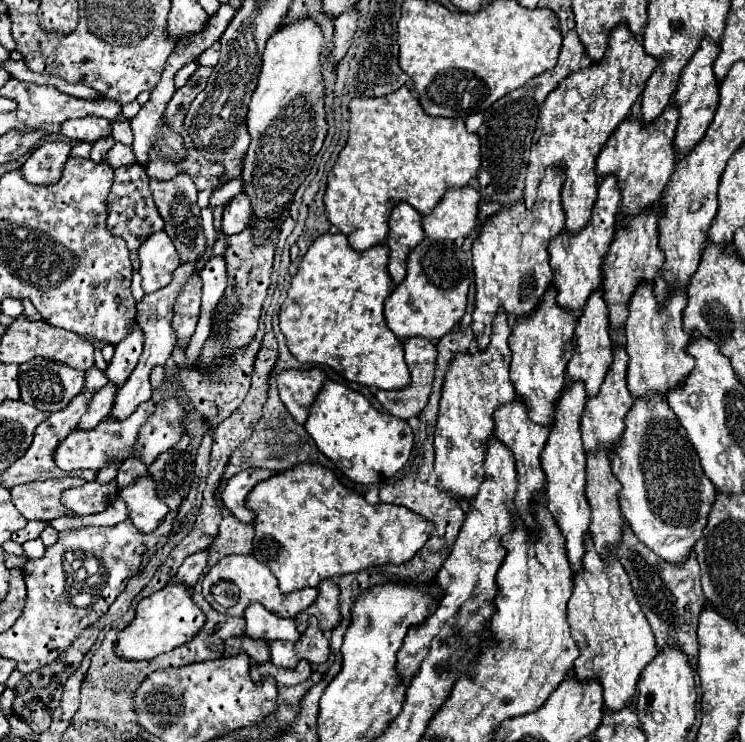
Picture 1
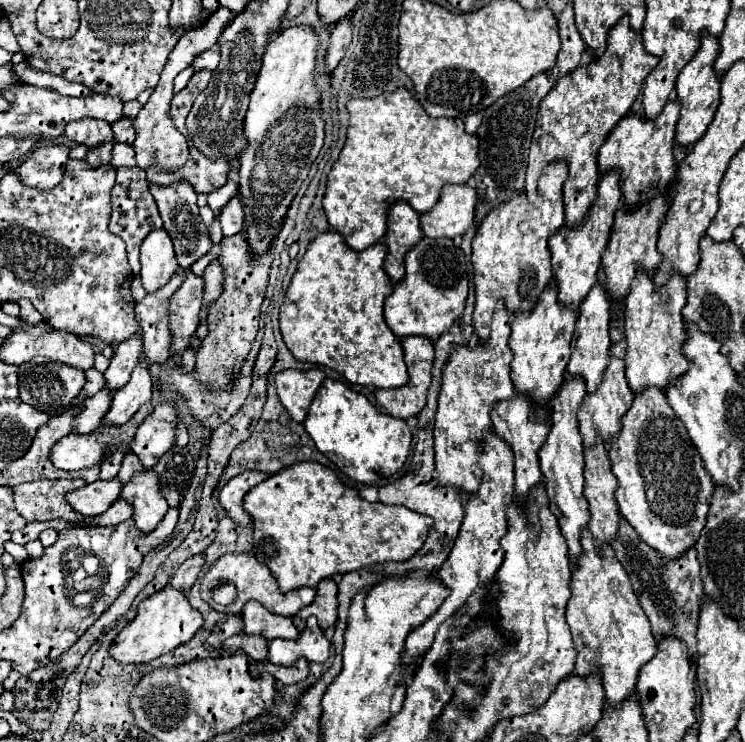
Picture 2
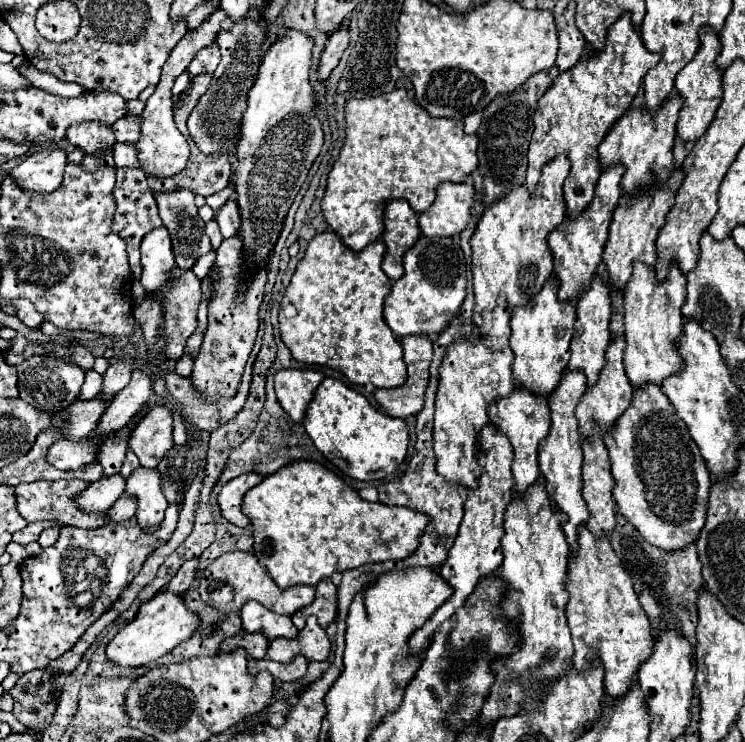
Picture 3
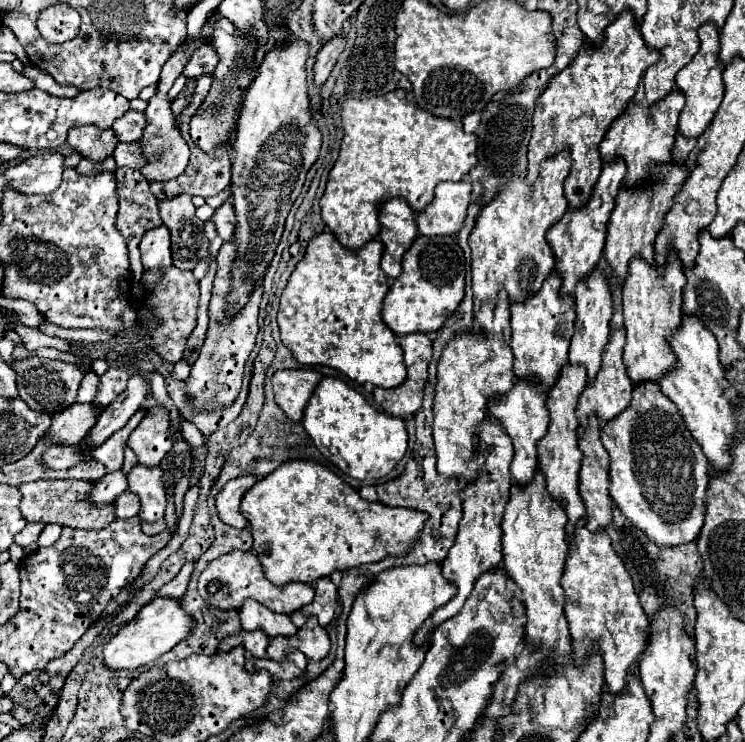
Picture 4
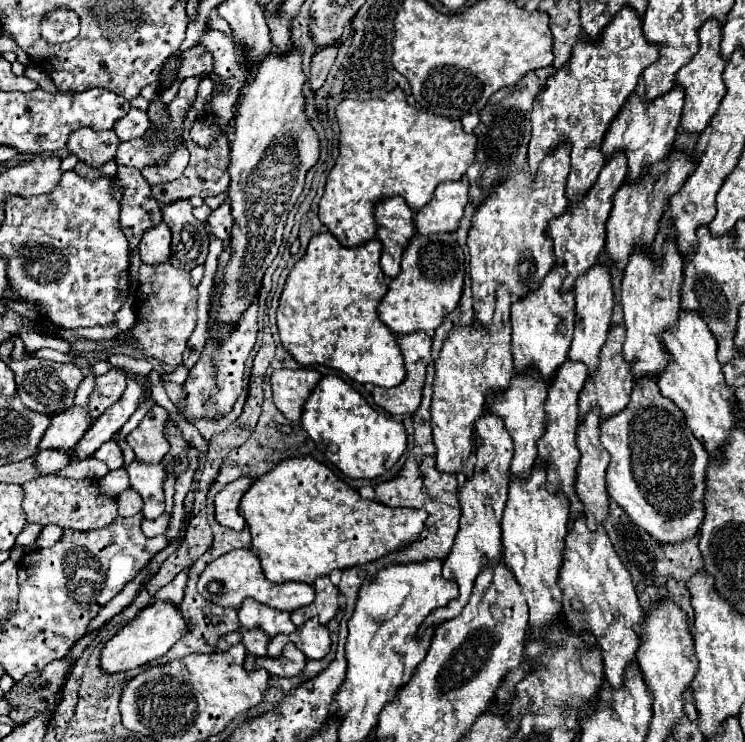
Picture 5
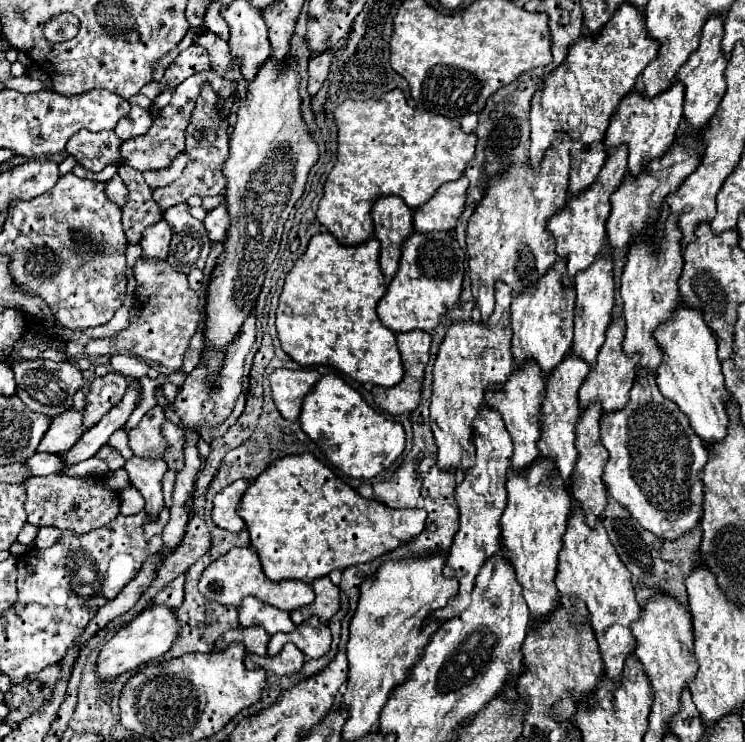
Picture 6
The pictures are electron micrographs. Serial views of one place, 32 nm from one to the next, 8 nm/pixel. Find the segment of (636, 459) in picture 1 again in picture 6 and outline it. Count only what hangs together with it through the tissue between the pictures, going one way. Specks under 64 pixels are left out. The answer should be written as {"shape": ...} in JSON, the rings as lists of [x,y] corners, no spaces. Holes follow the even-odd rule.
{"shape":[[[640,372],[630,402],[620,412],[602,414],[600,440],[610,454],[604,468],[608,494],[628,508],[640,526],[662,540],[676,540],[696,528],[702,520],[700,472],[708,462],[708,450],[692,432],[684,412],[660,394],[654,374]]]}

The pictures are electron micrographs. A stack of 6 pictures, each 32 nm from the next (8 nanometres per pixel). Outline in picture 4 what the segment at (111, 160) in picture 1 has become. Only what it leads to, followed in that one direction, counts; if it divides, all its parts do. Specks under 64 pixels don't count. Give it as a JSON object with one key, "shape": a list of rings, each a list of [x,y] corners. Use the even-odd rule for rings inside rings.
{"shape":[[[138,142],[116,144],[114,160],[116,160],[116,166],[130,166],[130,168],[142,168],[146,164],[146,160],[142,158],[142,150],[140,150]]]}

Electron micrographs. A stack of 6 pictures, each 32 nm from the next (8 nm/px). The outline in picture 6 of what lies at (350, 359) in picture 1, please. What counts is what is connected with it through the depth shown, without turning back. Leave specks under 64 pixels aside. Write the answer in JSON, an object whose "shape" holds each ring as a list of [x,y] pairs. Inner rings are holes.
{"shape":[[[330,232],[312,236],[308,250],[286,276],[276,310],[280,346],[294,362],[300,366],[332,366],[356,382],[374,382],[384,388],[402,380],[404,368],[396,334],[376,314],[376,304],[386,292],[378,256],[380,242],[376,238],[360,246],[342,246]]]}

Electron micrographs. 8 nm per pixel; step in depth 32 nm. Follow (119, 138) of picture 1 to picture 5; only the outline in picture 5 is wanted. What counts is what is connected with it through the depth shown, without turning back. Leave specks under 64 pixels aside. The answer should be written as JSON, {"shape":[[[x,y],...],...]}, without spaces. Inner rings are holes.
{"shape":[[[130,108],[128,116],[120,118],[114,124],[114,132],[122,142],[128,142],[128,140],[134,140],[134,138],[142,138],[148,128],[150,128],[150,120],[148,120],[146,112],[136,110],[136,108]]]}

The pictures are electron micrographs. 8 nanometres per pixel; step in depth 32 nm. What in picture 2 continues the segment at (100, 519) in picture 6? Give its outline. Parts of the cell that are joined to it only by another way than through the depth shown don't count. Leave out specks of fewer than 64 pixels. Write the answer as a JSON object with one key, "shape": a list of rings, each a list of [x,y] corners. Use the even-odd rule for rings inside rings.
{"shape":[[[76,478],[76,480],[38,480],[38,482],[30,482],[30,484],[20,484],[14,488],[14,504],[16,504],[16,510],[28,520],[28,522],[34,522],[34,520],[54,520],[54,518],[64,518],[64,520],[70,520],[70,522],[80,522],[84,520],[84,516],[80,516],[78,512],[74,512],[66,500],[64,500],[64,494],[70,492],[70,490],[76,490],[76,488],[82,488],[86,482],[82,478]]]}

